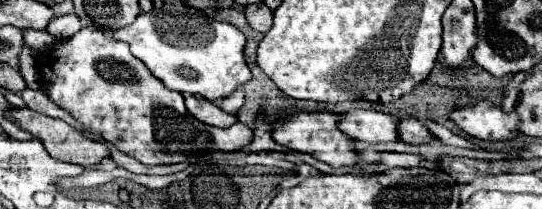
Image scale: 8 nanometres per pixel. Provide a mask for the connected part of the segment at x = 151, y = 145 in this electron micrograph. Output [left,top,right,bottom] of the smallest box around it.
[37,28,253,164]

